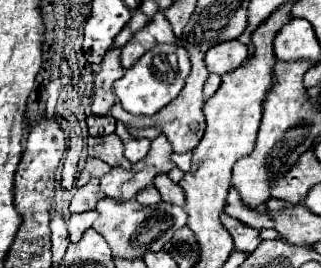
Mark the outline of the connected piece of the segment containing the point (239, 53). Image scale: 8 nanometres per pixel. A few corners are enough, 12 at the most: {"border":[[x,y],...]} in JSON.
{"border":[[235,39],[211,47],[209,73],[223,75],[241,67],[247,47]]}

